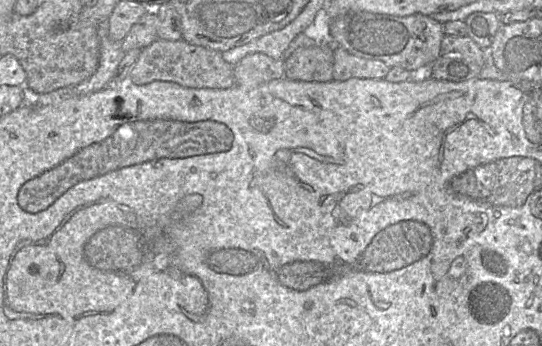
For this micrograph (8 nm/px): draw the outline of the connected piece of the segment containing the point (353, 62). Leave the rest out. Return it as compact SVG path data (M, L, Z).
M334 46L333 58L335 81L345 81L350 78L383 79L390 70L390 67L381 60L357 57L340 46Z

